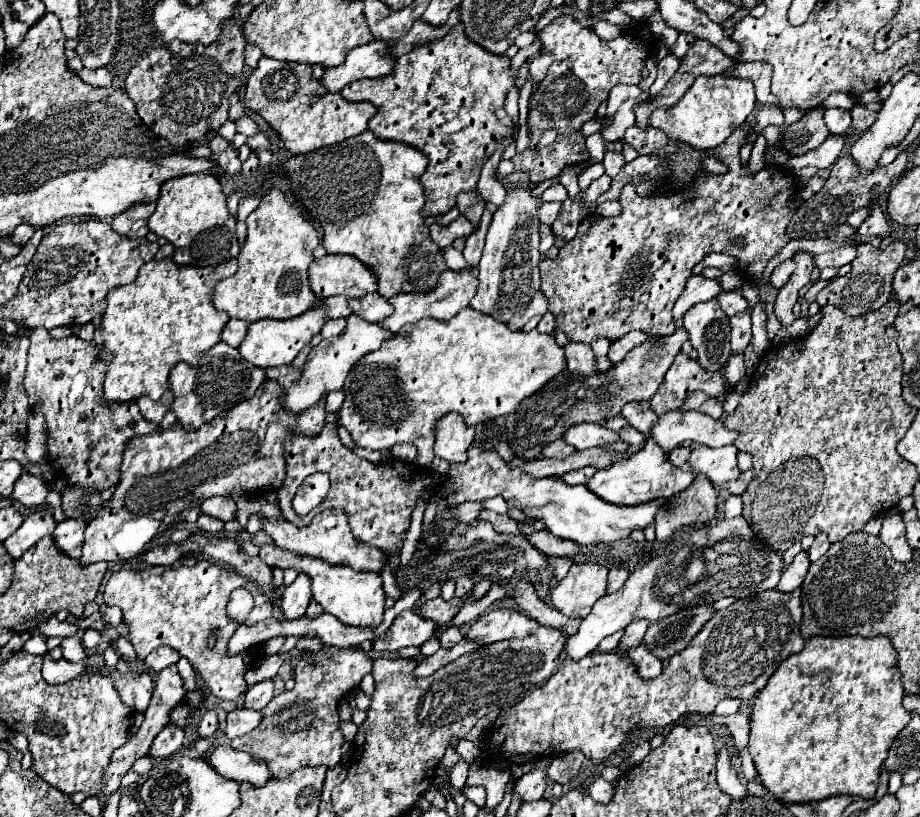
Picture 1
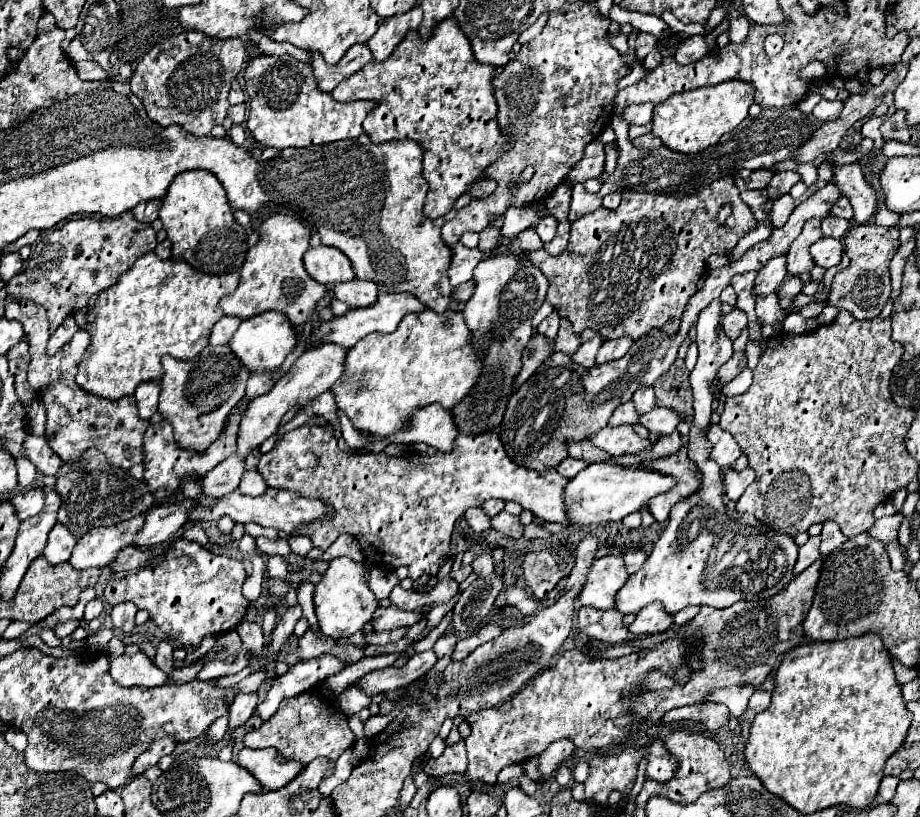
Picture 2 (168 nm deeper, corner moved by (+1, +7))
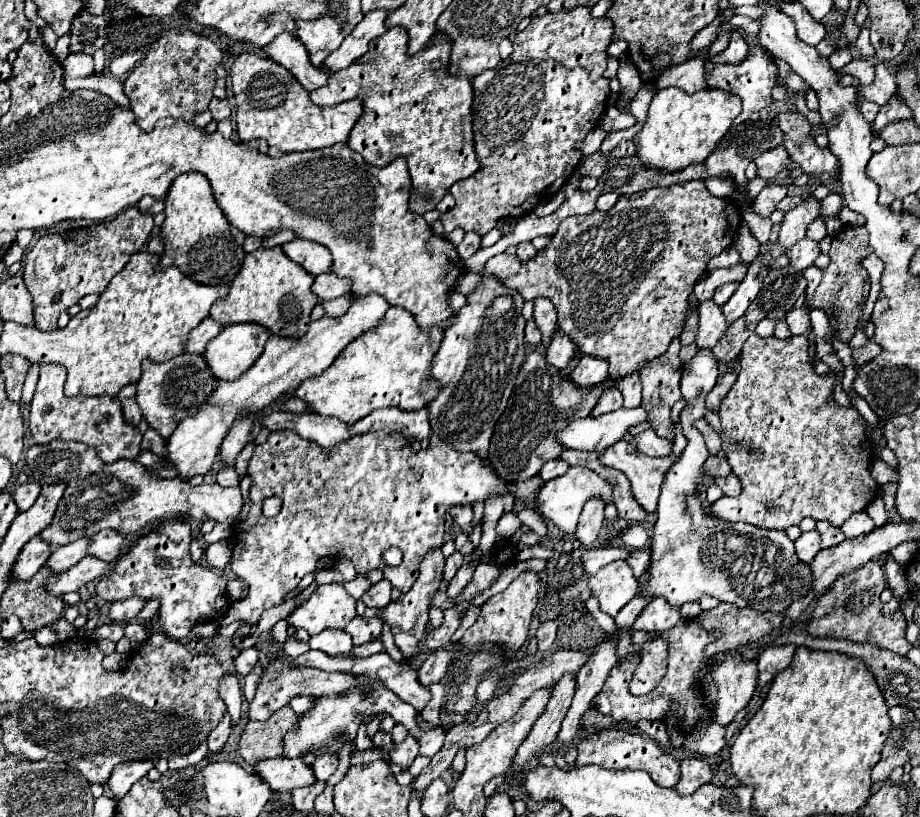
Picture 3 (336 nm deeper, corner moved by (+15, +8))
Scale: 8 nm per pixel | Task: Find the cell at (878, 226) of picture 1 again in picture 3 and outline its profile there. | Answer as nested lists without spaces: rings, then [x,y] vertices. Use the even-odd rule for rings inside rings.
[[[785,112],[779,114],[777,120],[785,136],[783,146],[787,148],[791,160],[797,162],[797,166],[801,166],[803,172],[807,174],[815,174],[815,176],[825,174],[837,180],[841,168],[839,160],[827,148],[819,148],[813,142],[811,126],[807,118],[799,112]]]

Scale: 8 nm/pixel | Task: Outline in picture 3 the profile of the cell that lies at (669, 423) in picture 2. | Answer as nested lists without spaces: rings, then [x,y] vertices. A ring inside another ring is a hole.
[[[619,408],[617,412],[593,418],[581,418],[573,420],[567,428],[557,432],[557,440],[565,448],[573,450],[597,450],[601,452],[607,446],[617,444],[629,428],[647,422],[647,412],[645,408]]]

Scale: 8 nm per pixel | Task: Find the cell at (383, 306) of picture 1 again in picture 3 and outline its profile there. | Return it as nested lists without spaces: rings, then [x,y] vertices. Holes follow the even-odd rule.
[[[327,272],[315,278],[311,290],[321,298],[321,300],[331,300],[339,298],[345,294],[351,294],[351,280],[349,278],[339,278],[335,272]]]

